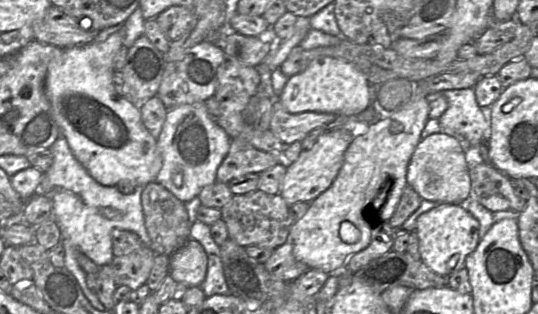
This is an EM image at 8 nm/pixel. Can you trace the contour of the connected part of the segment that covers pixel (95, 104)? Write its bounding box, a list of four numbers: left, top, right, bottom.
[45,26,163,186]

